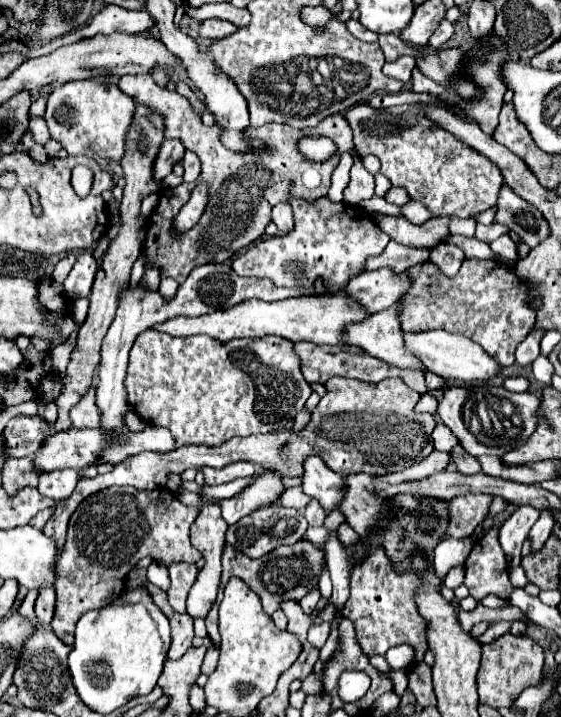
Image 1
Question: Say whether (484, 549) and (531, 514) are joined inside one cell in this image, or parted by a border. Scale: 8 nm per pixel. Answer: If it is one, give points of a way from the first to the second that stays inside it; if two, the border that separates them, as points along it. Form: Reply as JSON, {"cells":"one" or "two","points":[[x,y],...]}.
{"cells":"two","points":[[511,568],[508,559],[506,559],[506,554],[500,545],[498,527],[504,521],[507,521],[509,516],[516,512],[519,507]]}

